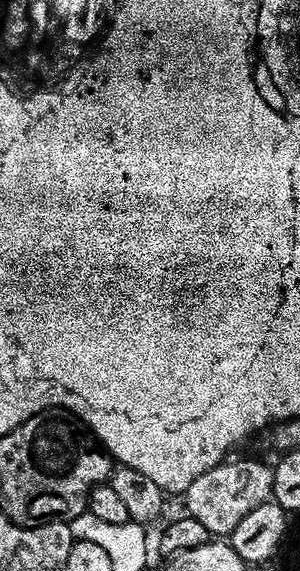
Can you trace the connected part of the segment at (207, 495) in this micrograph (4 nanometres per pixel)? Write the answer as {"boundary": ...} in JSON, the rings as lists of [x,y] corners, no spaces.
{"boundary":[[[240,459],[237,463],[225,461],[220,466],[210,469],[190,485],[186,493],[188,499],[187,514],[193,519],[202,521],[214,537],[231,537],[234,529],[262,505],[272,499],[274,489],[274,470],[256,459]]]}

